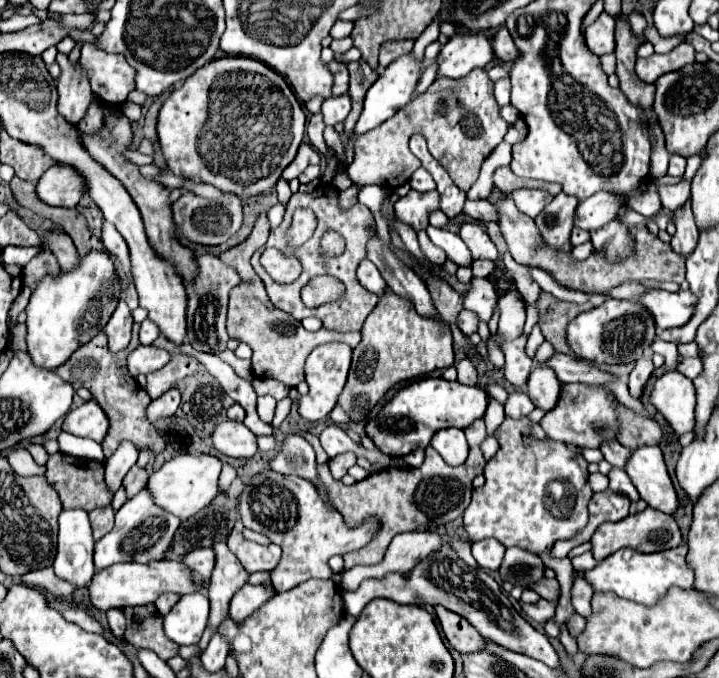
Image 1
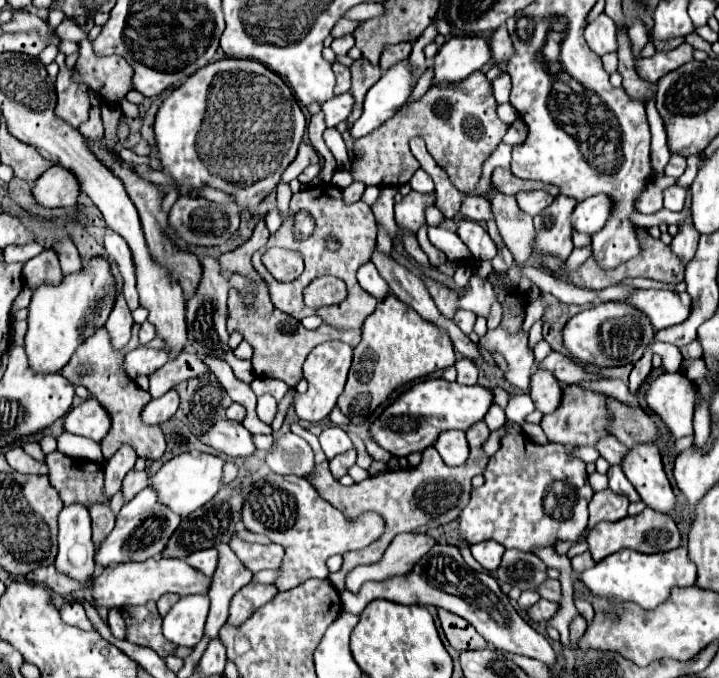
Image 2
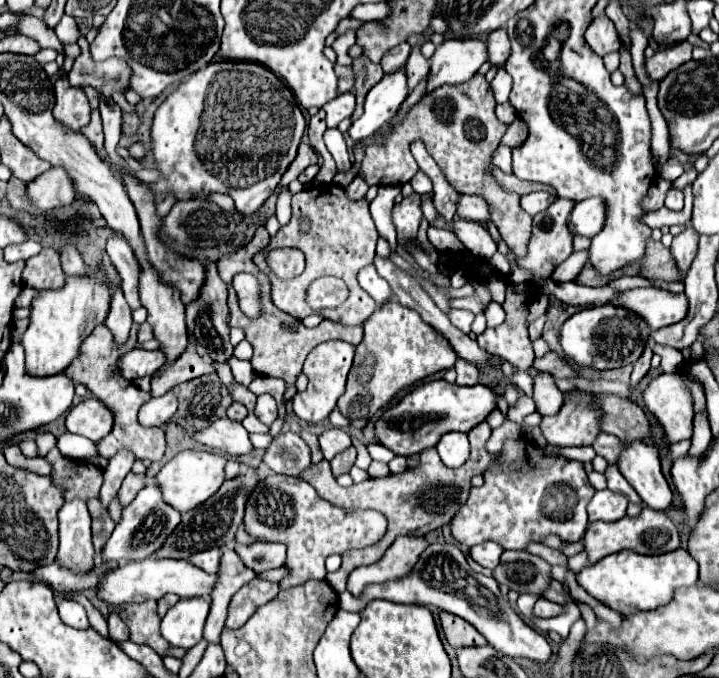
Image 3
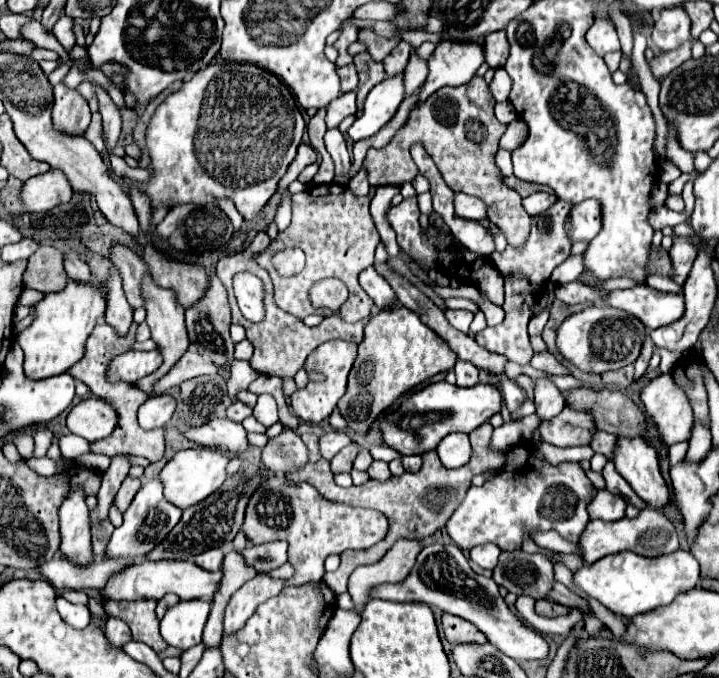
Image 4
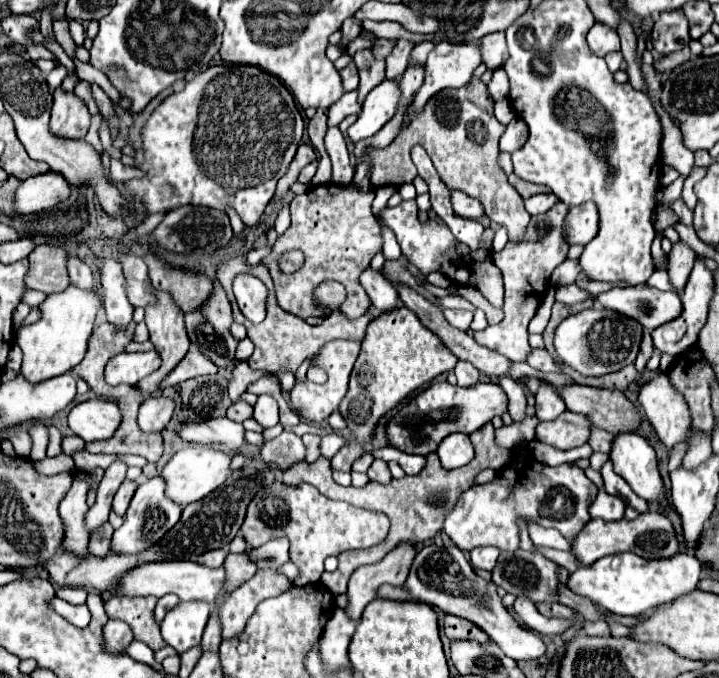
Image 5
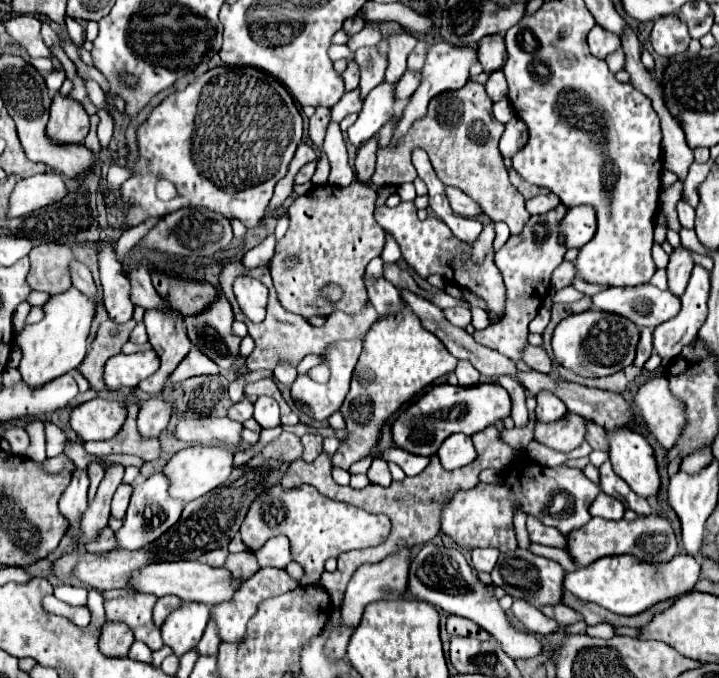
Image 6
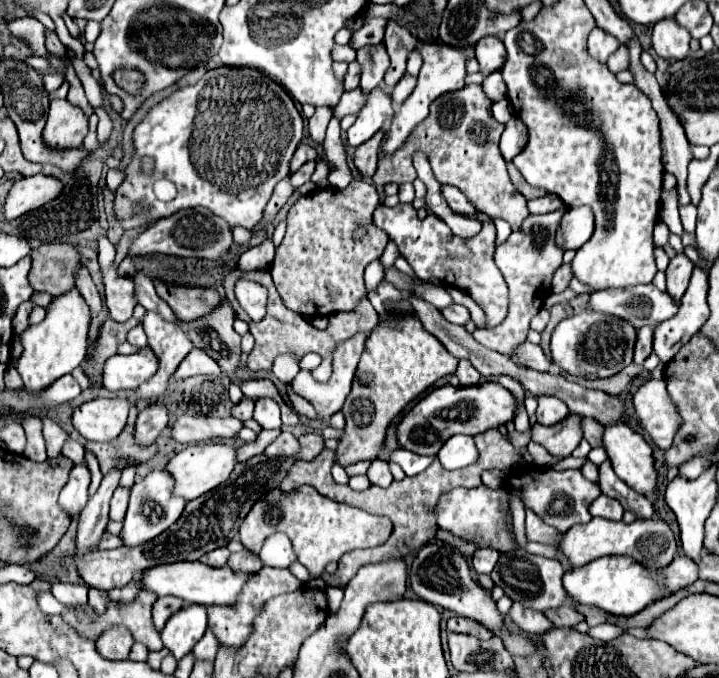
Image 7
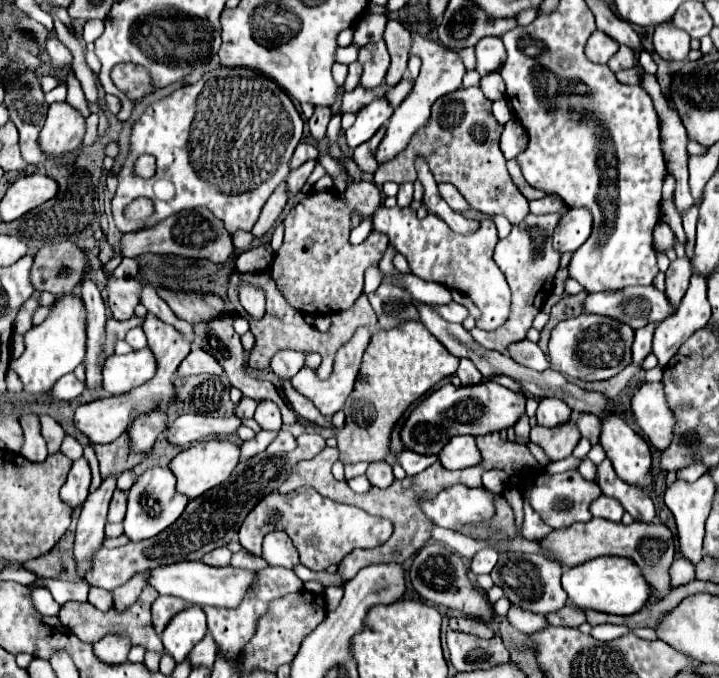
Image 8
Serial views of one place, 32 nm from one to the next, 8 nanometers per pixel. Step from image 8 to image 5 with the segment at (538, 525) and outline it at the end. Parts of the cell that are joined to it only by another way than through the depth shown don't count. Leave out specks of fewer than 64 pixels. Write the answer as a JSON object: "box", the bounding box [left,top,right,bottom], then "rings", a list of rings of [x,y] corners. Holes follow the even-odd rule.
{"box":[528,522,570,550],"rings":[[[536,522],[528,524],[528,532],[530,538],[536,546],[548,546],[548,548],[558,548],[558,550],[570,550],[570,542],[566,538],[560,536],[560,532],[552,530],[552,528],[542,528]]]}

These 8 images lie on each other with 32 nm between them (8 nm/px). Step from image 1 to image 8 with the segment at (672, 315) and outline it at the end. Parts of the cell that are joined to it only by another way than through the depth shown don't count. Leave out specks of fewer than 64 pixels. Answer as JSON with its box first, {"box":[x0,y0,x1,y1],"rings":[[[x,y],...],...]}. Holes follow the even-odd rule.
{"box":[584,286,674,330],"rings":[[[636,286],[616,292],[608,290],[588,294],[584,312],[614,318],[638,330],[648,322],[660,322],[668,318],[674,310],[664,292],[656,290],[654,286]]]}

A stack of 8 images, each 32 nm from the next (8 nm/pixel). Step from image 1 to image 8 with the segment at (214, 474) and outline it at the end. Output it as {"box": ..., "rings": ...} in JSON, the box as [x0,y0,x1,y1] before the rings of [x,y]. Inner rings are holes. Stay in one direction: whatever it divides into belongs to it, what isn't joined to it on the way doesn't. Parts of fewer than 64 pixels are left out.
{"box":[170,438,240,498],"rings":[[[220,438],[204,440],[204,442],[198,442],[198,444],[182,450],[170,462],[170,470],[174,472],[174,476],[178,480],[176,490],[186,494],[188,498],[198,498],[206,490],[210,490],[210,488],[218,486],[220,482],[228,480],[228,476],[232,474],[232,470],[238,464],[238,458],[240,458],[240,444],[230,442],[230,440],[220,440]]]}

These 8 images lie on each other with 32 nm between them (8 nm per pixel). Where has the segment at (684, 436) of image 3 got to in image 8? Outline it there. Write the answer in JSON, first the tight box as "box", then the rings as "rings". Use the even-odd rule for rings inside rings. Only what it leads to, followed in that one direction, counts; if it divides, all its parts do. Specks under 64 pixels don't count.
{"box":[632,382,674,450],"rings":[[[662,382],[640,386],[632,396],[632,414],[642,434],[656,450],[664,450],[670,444],[674,416],[664,400]]]}

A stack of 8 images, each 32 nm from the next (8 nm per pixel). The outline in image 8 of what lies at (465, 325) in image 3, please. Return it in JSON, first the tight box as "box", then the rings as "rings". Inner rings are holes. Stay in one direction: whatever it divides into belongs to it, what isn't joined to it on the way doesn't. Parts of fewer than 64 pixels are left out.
{"box":[432,302,468,322],"rings":[[[450,302],[450,304],[444,304],[444,306],[438,306],[438,304],[432,304],[432,308],[448,322],[462,322],[466,316],[468,316],[468,310],[456,302]]]}

